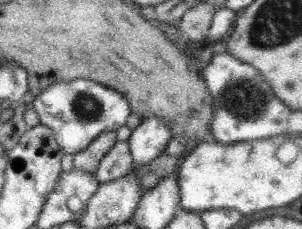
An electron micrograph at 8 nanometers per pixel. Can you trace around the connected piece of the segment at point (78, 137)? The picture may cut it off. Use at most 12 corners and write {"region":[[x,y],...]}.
{"region":[[86,79],[34,98],[66,155],[132,113],[118,91]]}

